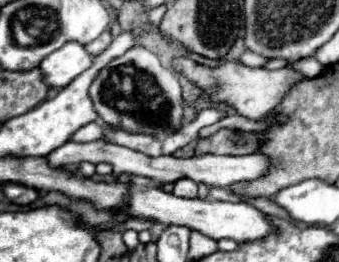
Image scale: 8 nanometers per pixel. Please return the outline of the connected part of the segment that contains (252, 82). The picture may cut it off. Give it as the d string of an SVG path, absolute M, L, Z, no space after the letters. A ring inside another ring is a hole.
M189 56L175 58L173 68L179 74L183 74L189 82L193 82L211 102L215 102L215 104L223 102L223 104L235 108L241 116L245 116L249 120L263 120L281 102L281 98L287 94L287 90L297 80L303 78L303 74L289 70L289 68L267 70L267 68L251 68L241 62L225 62L225 64L211 68L211 66L195 62Z

